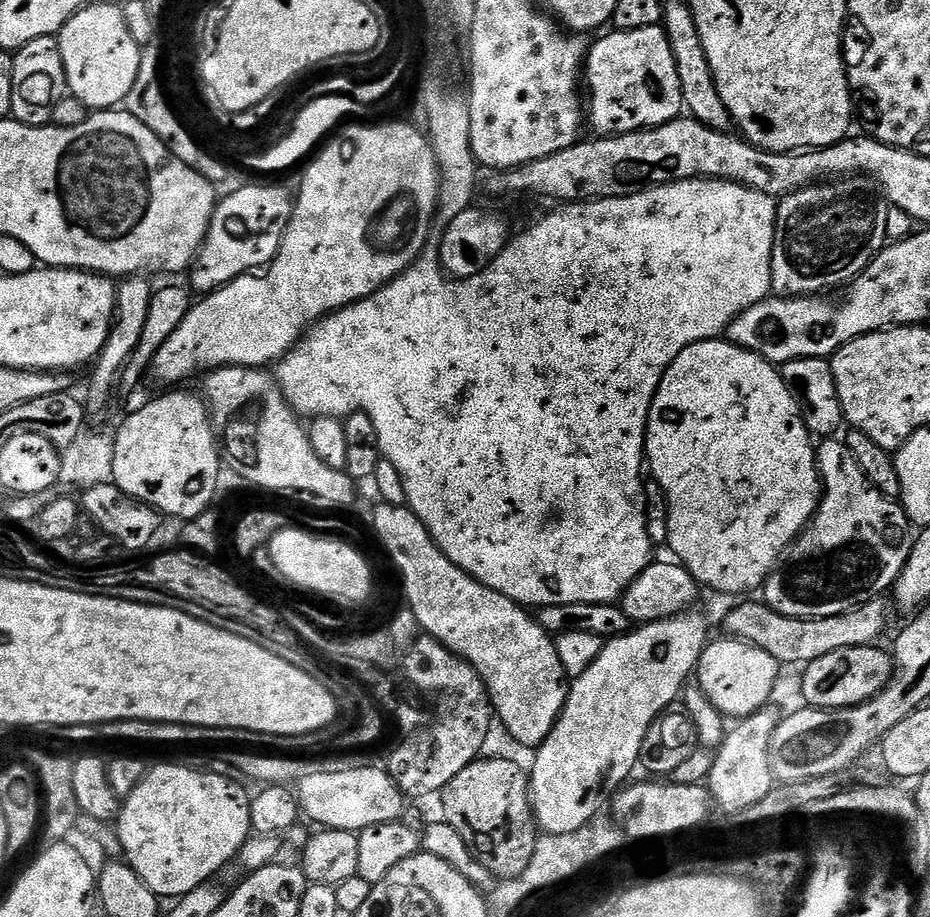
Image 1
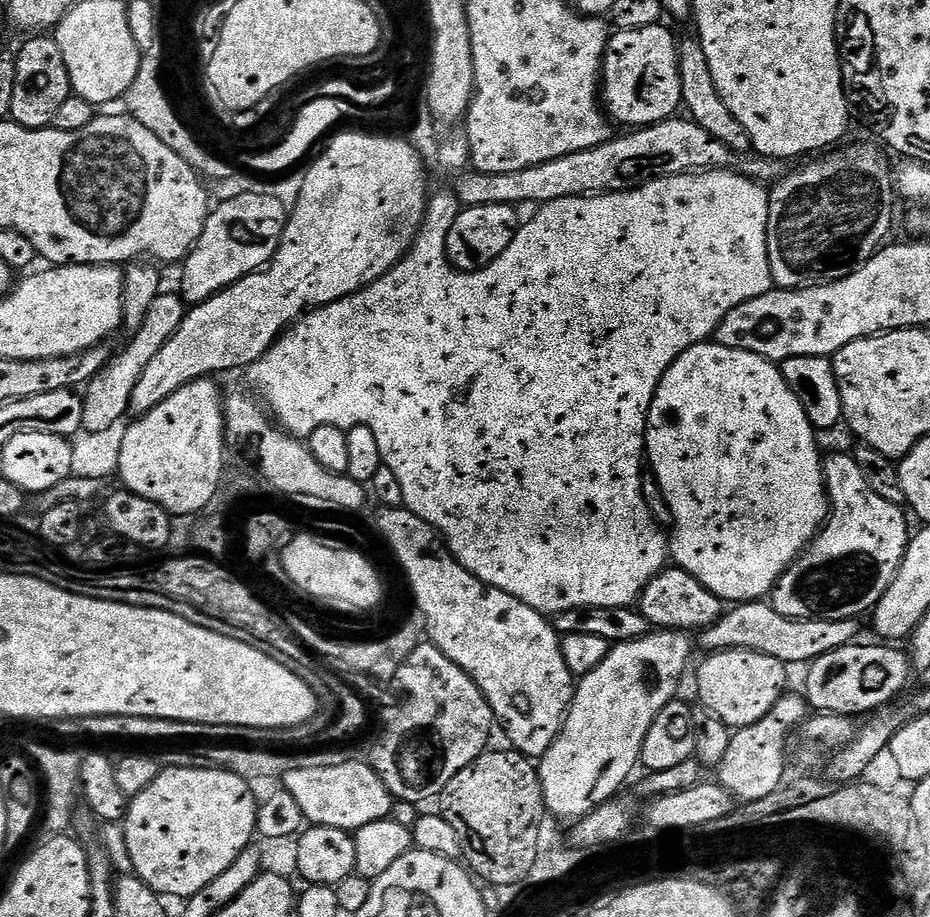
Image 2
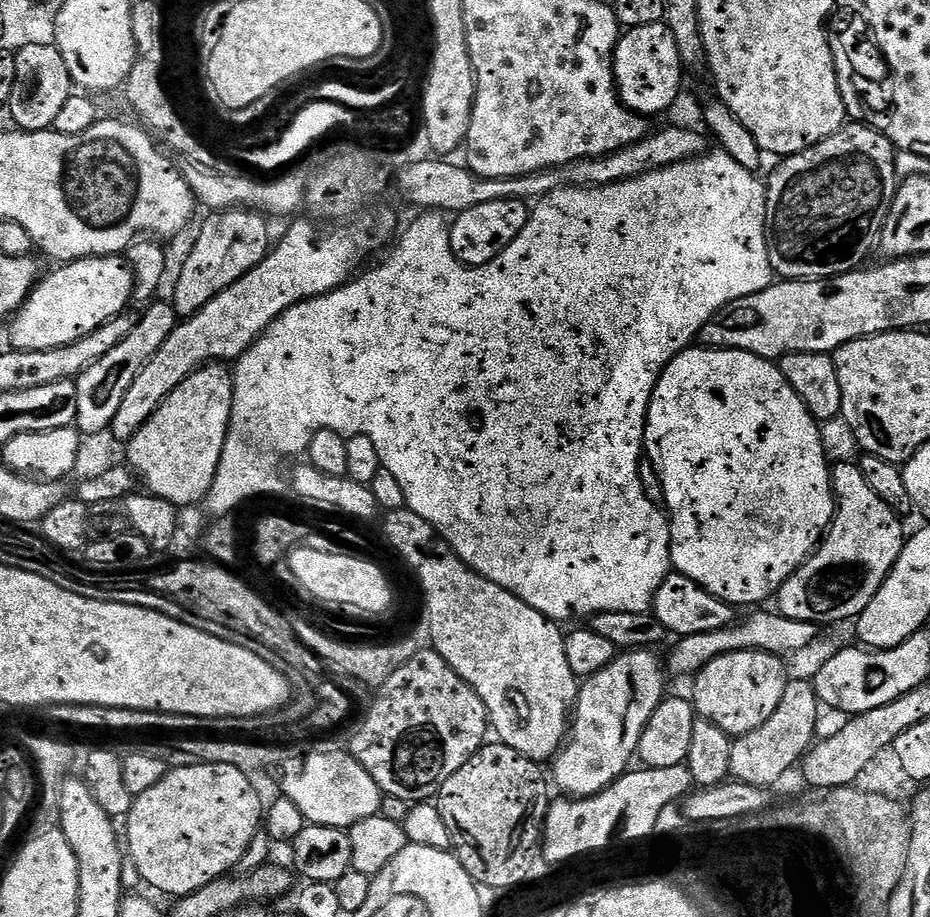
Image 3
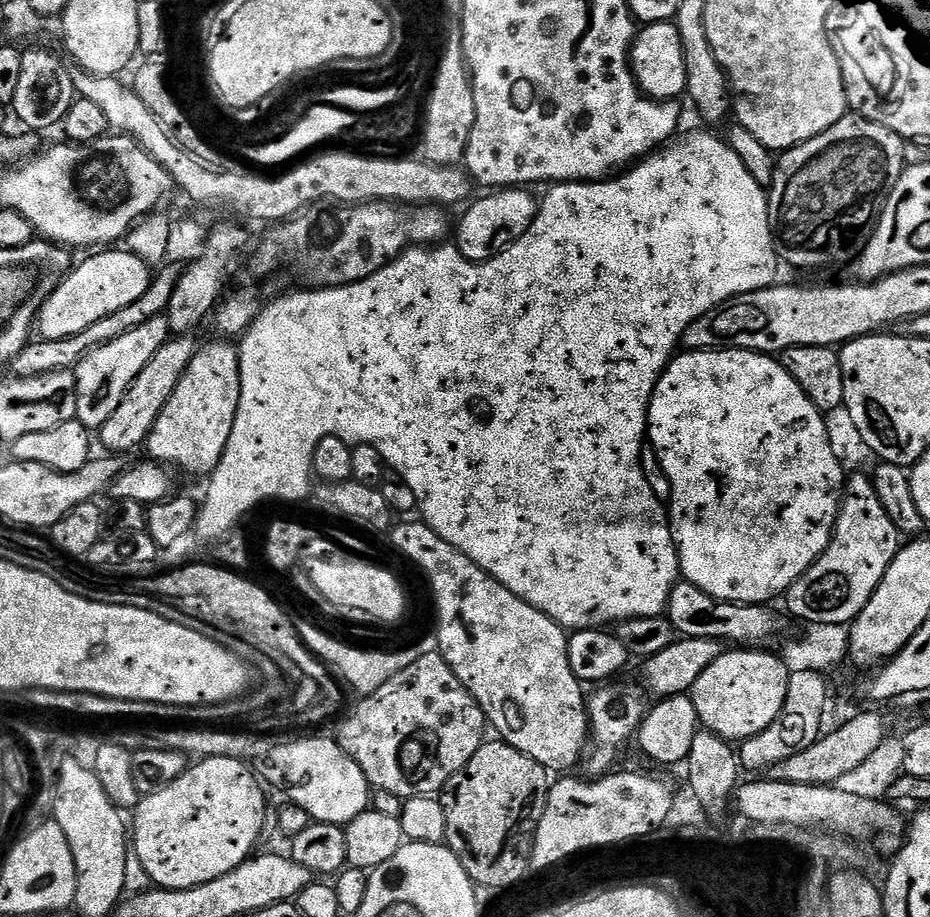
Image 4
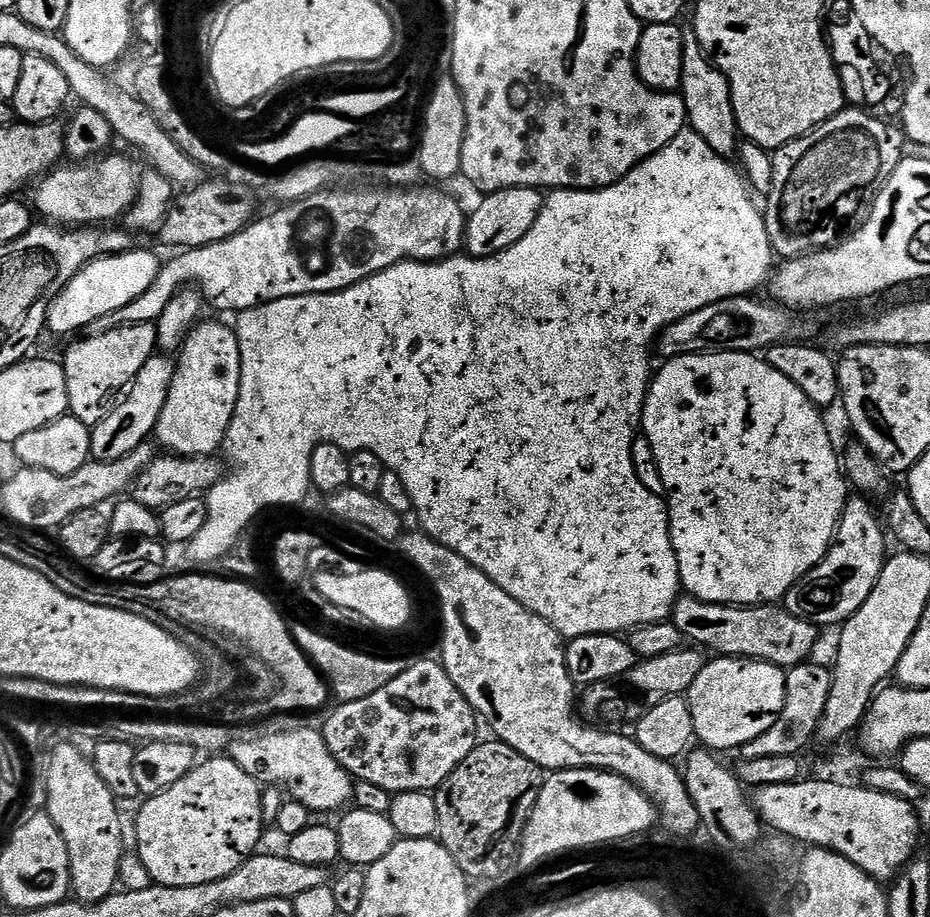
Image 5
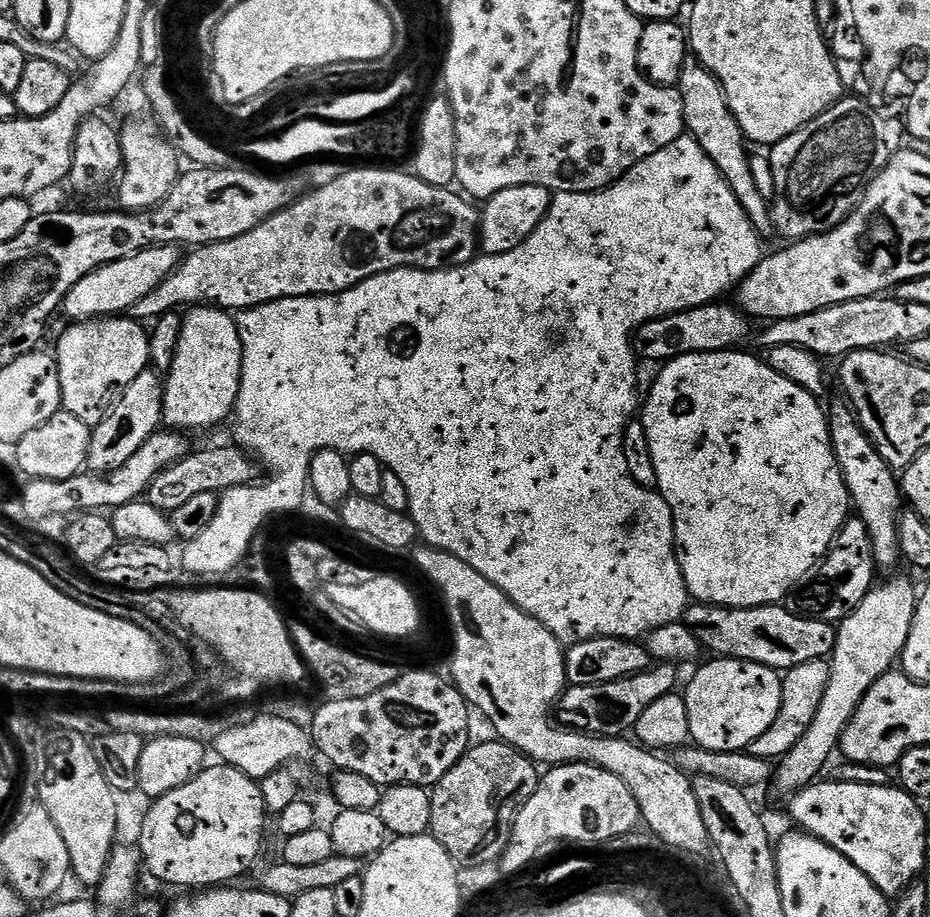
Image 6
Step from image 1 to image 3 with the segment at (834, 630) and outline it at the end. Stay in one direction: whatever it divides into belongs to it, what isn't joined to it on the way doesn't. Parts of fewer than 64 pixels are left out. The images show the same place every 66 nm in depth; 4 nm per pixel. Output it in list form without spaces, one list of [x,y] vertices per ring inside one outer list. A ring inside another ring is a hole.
[[[752,610],[745,620],[737,619],[720,630],[706,630],[706,634],[690,634],[679,637],[676,649],[666,656],[666,668],[669,673],[676,676],[695,677],[714,658],[725,656],[731,652],[769,652],[771,656],[788,658],[791,652],[800,652],[808,648],[816,640],[817,625],[810,622],[802,622],[794,618],[786,618],[779,611],[760,612],[764,610]]]

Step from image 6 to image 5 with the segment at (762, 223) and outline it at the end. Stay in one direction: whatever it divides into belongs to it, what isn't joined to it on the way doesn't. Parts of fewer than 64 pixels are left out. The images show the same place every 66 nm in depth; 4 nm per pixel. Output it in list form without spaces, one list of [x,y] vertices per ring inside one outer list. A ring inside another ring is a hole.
[[[695,31],[684,32],[684,61],[682,62],[682,82],[678,89],[679,95],[684,97],[687,127],[692,128],[710,146],[710,150],[719,156],[735,157],[738,152],[738,129],[736,115],[730,94],[730,82],[720,73],[719,68],[704,55],[700,43],[696,40]]]

